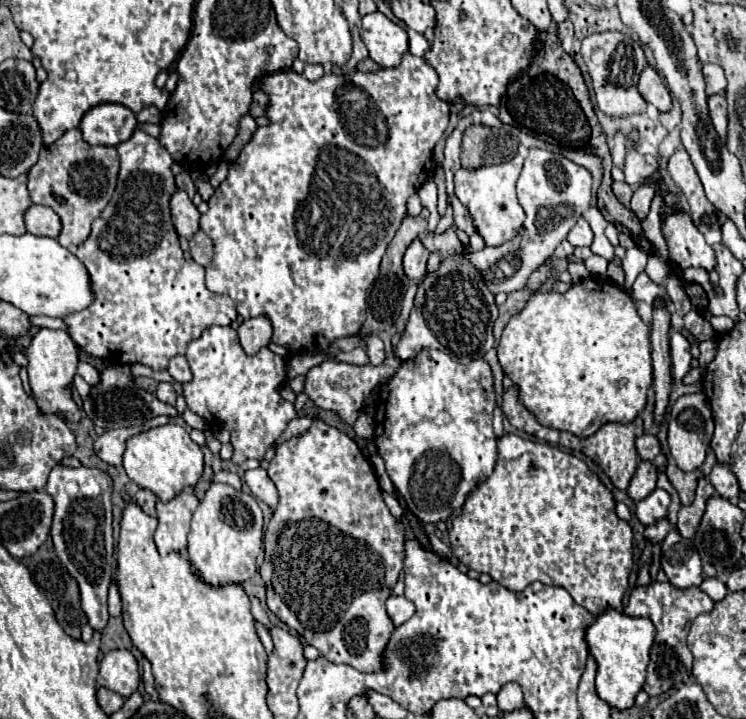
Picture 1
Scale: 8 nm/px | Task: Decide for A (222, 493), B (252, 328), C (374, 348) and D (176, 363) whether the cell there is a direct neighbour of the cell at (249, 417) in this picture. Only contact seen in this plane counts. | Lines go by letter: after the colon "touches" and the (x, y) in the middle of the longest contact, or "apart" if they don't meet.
A: apart
B: touches (244, 350)
C: apart
D: touches (189, 368)

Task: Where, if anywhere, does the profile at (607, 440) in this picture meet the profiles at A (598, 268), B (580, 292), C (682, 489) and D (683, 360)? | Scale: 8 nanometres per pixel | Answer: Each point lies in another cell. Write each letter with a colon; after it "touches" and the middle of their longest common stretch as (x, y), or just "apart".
A: apart
B: touches (607, 423)
C: apart
D: apart

